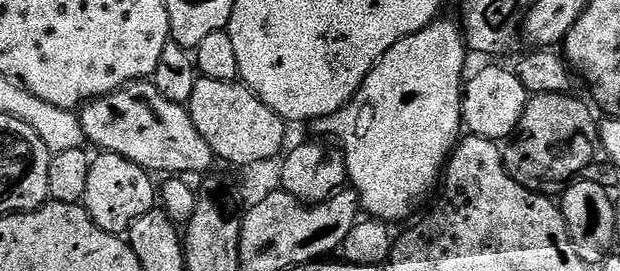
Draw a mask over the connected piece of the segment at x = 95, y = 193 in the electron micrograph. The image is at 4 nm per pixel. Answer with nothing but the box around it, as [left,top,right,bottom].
[84,153,156,232]

